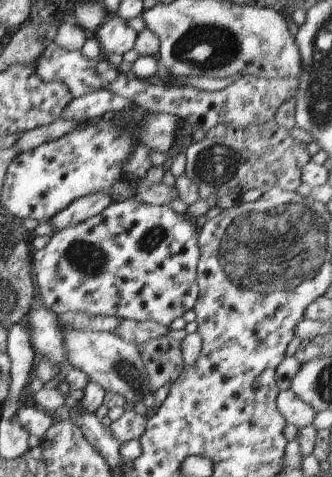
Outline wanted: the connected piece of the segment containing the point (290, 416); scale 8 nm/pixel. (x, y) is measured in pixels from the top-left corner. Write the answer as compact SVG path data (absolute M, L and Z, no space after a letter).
M290 388L286 391L278 391L275 403L285 423L294 425L297 430L304 426L310 426L316 415L316 411L296 397Z

